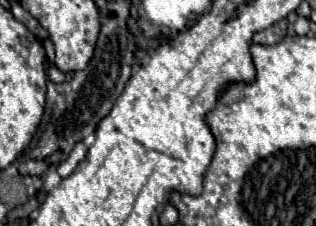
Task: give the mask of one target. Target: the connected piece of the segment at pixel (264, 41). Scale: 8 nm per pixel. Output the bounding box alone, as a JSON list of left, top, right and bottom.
[253,21,287,45]

